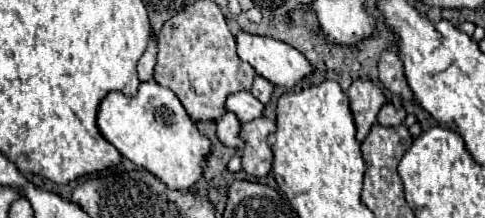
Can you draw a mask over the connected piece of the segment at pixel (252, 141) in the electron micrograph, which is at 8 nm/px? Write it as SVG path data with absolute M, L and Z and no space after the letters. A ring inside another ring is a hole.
M259 116L251 122L241 124L241 140L245 142L243 170L251 176L265 176L271 172L273 152L267 146L267 136L275 130L275 122Z

